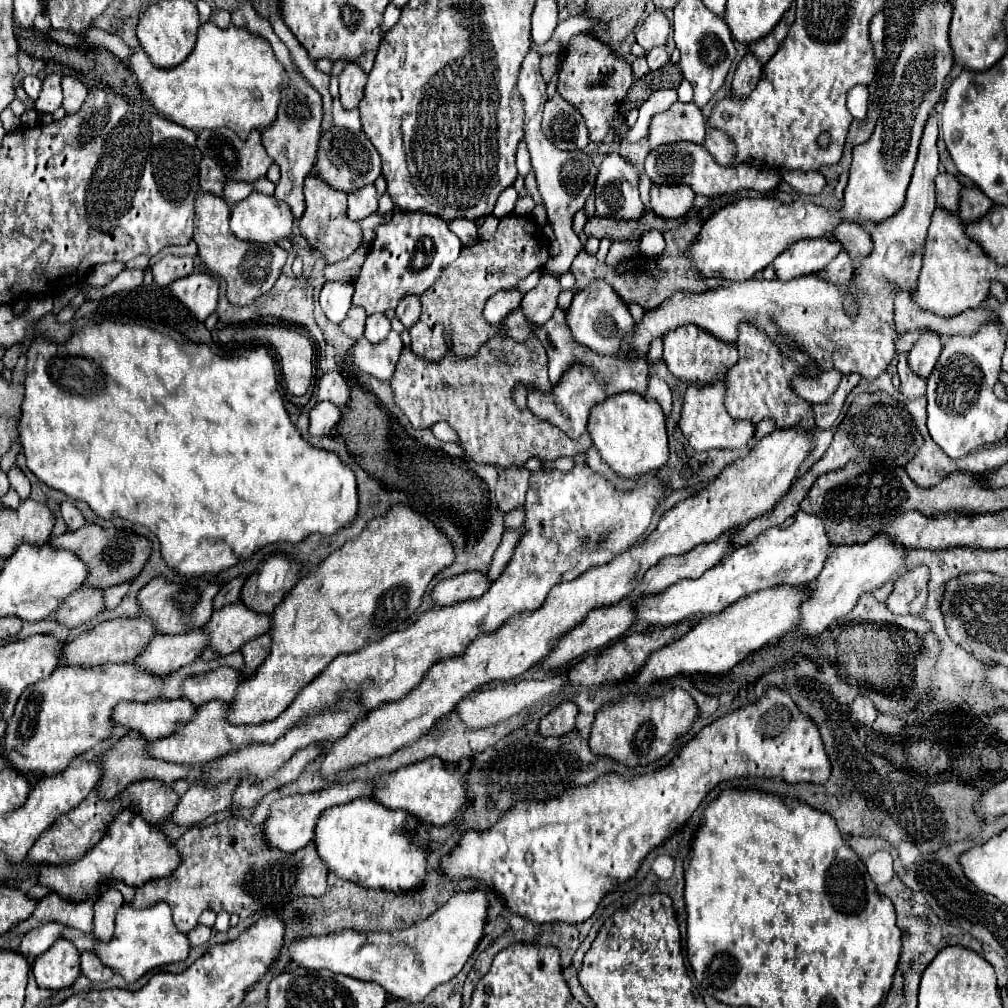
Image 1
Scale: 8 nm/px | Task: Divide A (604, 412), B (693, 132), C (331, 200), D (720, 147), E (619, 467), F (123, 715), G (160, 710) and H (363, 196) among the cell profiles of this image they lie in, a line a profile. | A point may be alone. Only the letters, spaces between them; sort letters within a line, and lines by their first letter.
A E
B
C
D
F G
H

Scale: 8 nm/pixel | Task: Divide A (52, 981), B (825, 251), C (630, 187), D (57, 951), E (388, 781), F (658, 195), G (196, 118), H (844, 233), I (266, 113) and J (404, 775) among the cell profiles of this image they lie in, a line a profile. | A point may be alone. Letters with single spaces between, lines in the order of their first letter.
A D
B
C
E J
F
G I
H

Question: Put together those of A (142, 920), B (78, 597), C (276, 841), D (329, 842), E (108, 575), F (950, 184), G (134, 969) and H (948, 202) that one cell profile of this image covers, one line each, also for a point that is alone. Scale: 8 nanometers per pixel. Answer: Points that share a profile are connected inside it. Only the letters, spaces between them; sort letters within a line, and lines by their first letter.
A G
B
C
D
E
F H

